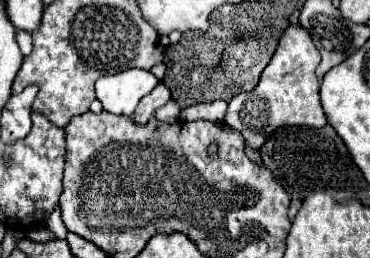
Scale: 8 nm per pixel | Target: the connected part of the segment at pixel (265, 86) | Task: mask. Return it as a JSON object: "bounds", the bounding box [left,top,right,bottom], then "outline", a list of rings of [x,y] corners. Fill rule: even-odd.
{"bounds":[224,25,326,149],"outline":[[[290,25],[284,29],[278,49],[272,55],[268,67],[262,71],[258,85],[250,93],[238,93],[232,97],[226,109],[224,123],[238,129],[250,147],[260,149],[268,135],[284,125],[308,125],[324,127],[326,115],[320,105],[320,81],[316,77],[316,67],[320,63],[320,53],[310,37],[310,33],[300,25]]]}

